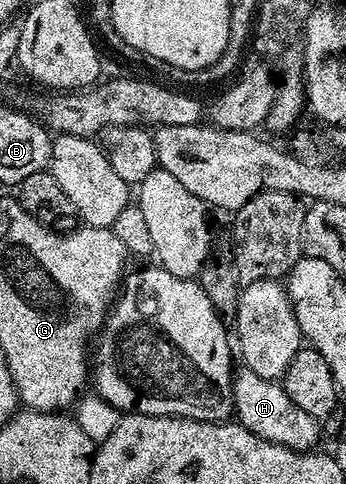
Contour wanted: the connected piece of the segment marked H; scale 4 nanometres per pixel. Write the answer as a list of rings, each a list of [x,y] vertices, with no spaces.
[[[245,366],[239,367],[234,374],[234,410],[237,423],[268,442],[297,452],[311,451],[317,445],[314,443],[318,440],[319,421],[304,414],[304,410],[300,410],[300,406],[288,398],[279,381],[260,378]]]

